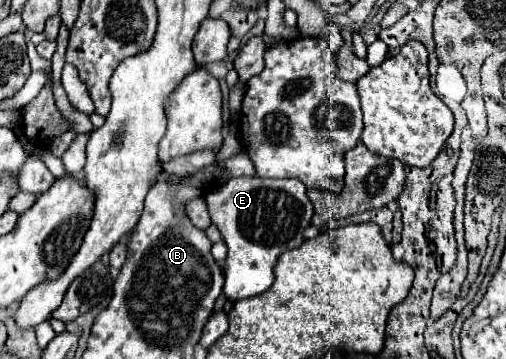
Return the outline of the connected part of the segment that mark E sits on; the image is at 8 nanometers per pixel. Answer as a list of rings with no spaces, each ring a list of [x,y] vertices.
[[[231,178],[229,182],[203,194],[211,220],[219,228],[229,252],[225,258],[223,292],[237,302],[263,294],[271,288],[273,266],[287,246],[303,244],[303,230],[311,224],[313,204],[305,194],[305,184],[297,178]]]

